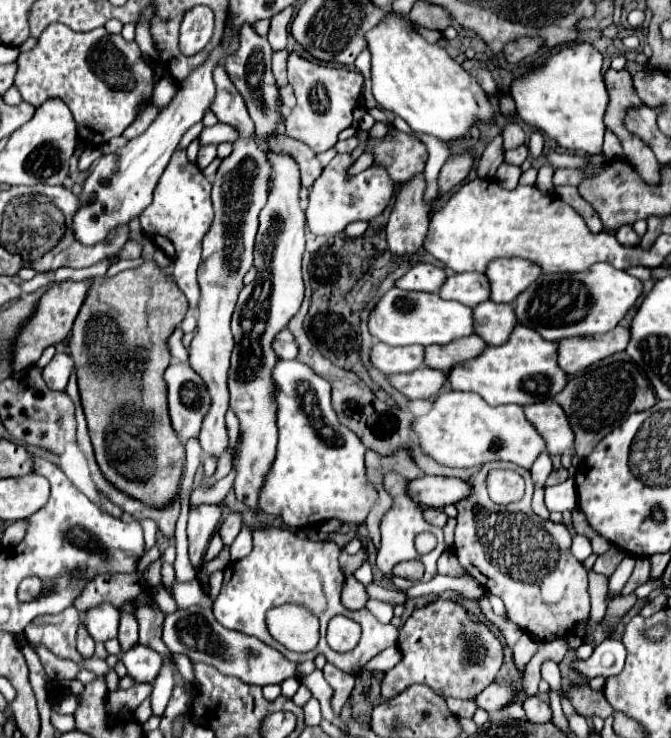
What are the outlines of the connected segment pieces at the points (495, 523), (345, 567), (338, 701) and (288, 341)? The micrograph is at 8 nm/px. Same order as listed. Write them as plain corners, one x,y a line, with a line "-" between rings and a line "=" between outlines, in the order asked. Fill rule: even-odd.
488,462
480,468
480,472
476,476
472,476
468,480
468,484
472,484
472,494
460,502
456,502
456,540
452,546
452,552
456,554
460,566
476,578
476,582
488,590
490,594
498,596
504,600
508,616
514,624
518,624
524,632
532,634
534,638
542,640
542,642
550,642
554,638
564,636
566,632
570,632
578,622
586,620
590,616
590,596
588,596
588,572
584,570
584,566
580,562
576,562
576,558
572,558
570,552
570,532
564,524
556,524
552,520
542,520
540,516
536,516
530,508
530,500
532,500
532,480
530,480
530,472
526,468
520,468
516,464
510,462
-
494,468
508,468
508,470
516,470
524,480
526,480
526,492
524,498
520,502
508,504
508,506
500,506
494,504
486,492
486,474
=
360,550
358,554
354,556
348,556
348,554
340,554
340,568
342,572
348,576
348,574
354,574
354,570
364,562
364,550
=
326,662
326,666
322,668
324,678
328,680
328,684
334,688
334,698
332,698
332,708
336,714
340,714
344,702
348,700
352,688
354,688
354,678
346,672
342,672
340,668
332,666
330,662
=
282,330
282,334
276,334
272,348
276,350
276,356
280,360
292,360
298,354
298,346
294,342
294,336
288,330

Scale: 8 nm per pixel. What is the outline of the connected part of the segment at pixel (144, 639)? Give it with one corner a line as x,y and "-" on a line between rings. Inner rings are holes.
146,602
136,604
136,620
140,624
140,644
150,646
152,650
156,650
164,662
172,660
172,652
164,646
162,642
162,624
164,624
164,612
156,612
152,606
148,606

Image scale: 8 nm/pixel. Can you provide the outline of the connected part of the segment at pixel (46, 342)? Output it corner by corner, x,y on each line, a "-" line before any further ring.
64,280
64,282
56,282
52,284
38,300
36,310
32,312
32,316
28,318
28,322
22,326
20,334
16,336
14,344
12,344
12,370
24,370
24,366
34,366
38,362
38,358
42,356
44,348
62,342
68,332
72,330
74,318
86,298
86,292
90,288
90,280
84,282
74,282
74,280

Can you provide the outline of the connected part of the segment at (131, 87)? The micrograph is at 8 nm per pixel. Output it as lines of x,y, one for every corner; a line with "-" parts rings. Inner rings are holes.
54,22
40,34
32,50
20,52
14,86
20,90
22,100
36,108
50,98
60,98
70,108
78,124
80,140
88,146
102,146
110,138
120,136
134,122
138,108
146,100
150,100
154,90
152,68
142,58
138,58
136,64
132,66
132,48
136,48
136,42
128,44
122,36
108,34
106,28
96,28
90,32
74,32
72,28

